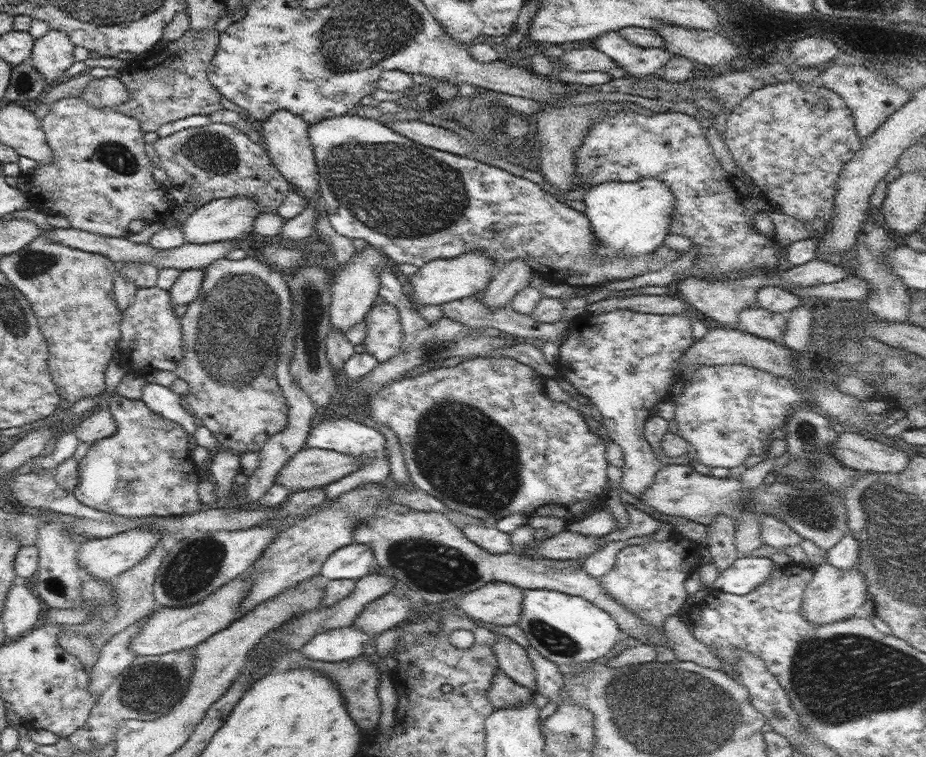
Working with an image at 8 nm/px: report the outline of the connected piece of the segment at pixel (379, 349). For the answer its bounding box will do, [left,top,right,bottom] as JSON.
[362,302,402,363]

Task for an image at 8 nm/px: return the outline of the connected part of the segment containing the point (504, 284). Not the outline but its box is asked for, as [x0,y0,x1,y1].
[482,260,532,310]

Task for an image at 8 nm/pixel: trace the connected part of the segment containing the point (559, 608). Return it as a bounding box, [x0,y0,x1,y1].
[517,590,622,670]

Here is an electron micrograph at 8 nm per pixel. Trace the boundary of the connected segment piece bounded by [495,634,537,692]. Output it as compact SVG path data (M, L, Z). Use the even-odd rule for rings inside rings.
M496 634L496 639L495 656L499 670L512 678L516 684L522 684L535 692L537 687L536 673L527 650L506 635Z

